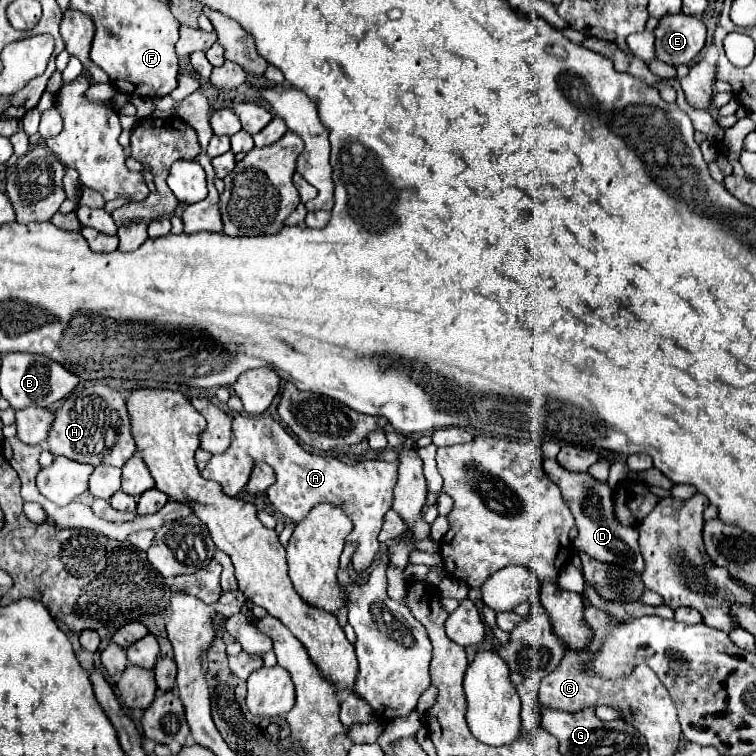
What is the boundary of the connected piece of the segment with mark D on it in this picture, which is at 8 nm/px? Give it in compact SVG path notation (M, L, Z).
M554 459L544 461L544 471L552 481L562 489L564 501L568 501L568 507L572 509L572 515L576 519L578 537L574 539L574 549L588 553L594 559L614 563L620 567L628 567L636 573L642 573L644 559L638 549L638 527L636 525L624 525L616 519L614 513L614 499L612 491L606 483L598 483L588 473L568 473L566 469L560 469Z

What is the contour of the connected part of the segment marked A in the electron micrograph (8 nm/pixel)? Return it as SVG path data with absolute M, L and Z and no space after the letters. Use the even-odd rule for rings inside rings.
M236 415L232 421L232 443L222 455L212 455L206 469L201 471L204 479L216 481L226 495L238 497L246 487L254 463L266 461L278 473L276 483L266 490L268 500L282 515L294 519L296 523L318 503L334 503L344 509L344 513L354 523L354 531L348 535L348 543L358 543L352 557L352 569L362 575L376 559L378 553L378 533L384 521L384 513L392 505L392 489L398 479L400 461L368 461L361 459L354 465L346 465L330 455L314 455L304 451L294 437L290 437L278 421L272 417L248 417Z

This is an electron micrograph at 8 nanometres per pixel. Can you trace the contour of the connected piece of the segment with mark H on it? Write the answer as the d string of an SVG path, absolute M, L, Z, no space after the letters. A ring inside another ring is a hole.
M88 385L72 391L56 411L48 435L48 449L52 455L64 455L80 463L124 467L124 463L134 455L136 445L132 441L130 415L122 393L108 385Z

